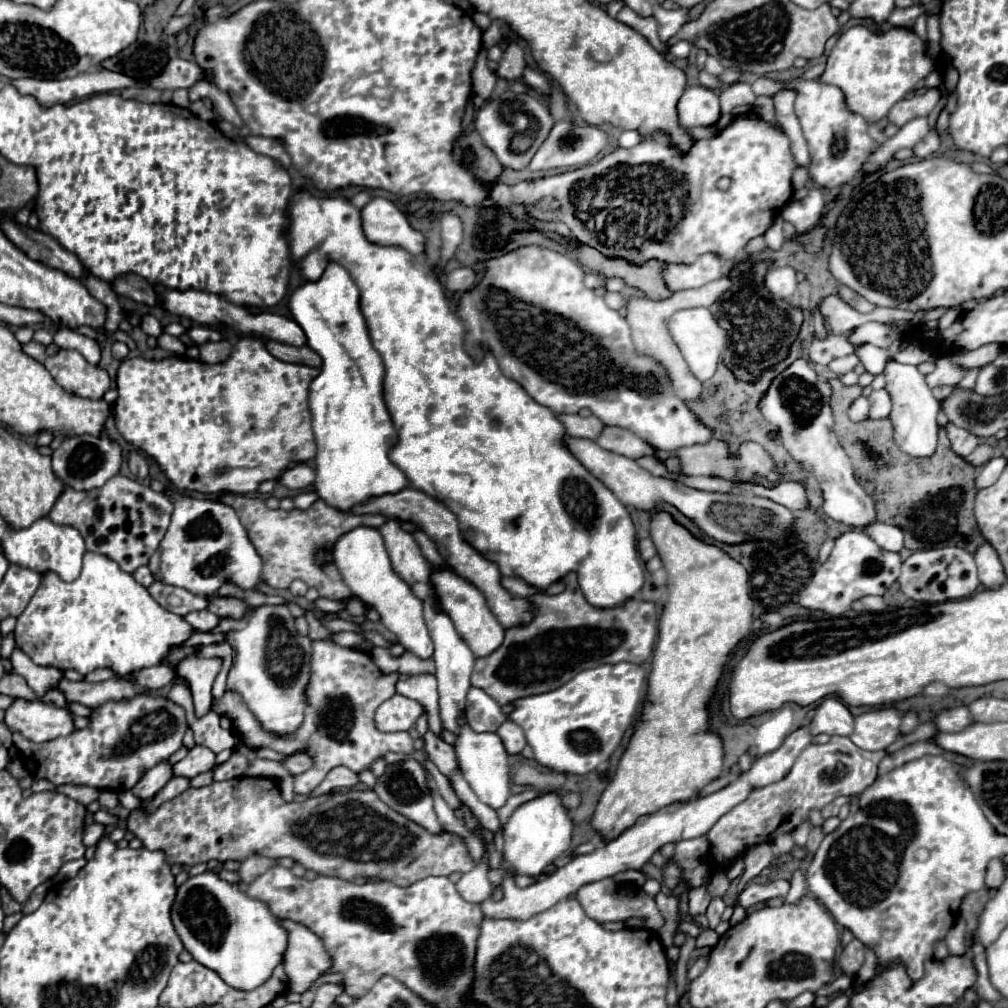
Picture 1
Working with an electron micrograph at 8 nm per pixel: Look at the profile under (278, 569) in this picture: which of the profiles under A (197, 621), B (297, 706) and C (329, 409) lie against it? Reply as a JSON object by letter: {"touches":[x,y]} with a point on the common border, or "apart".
{"A":"apart","B":"apart","C":{"touches":[333,506]}}

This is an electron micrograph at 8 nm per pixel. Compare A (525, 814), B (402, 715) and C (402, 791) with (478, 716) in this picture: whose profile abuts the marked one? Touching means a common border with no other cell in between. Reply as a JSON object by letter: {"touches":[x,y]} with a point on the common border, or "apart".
{"A":"apart","B":"apart","C":"apart"}

